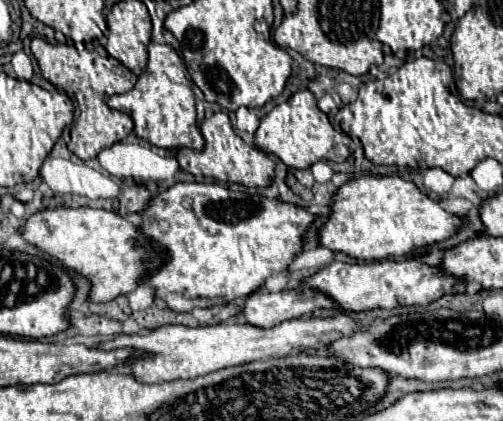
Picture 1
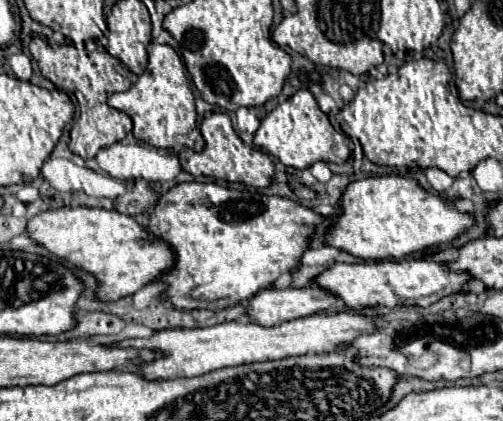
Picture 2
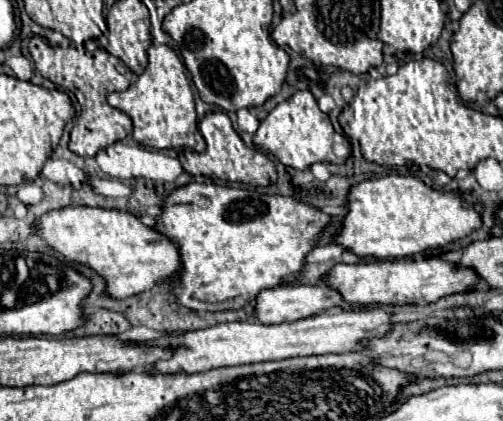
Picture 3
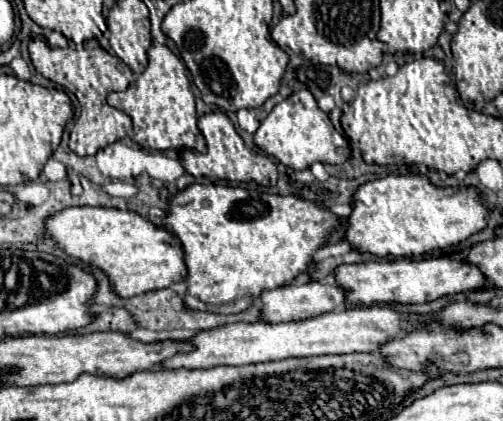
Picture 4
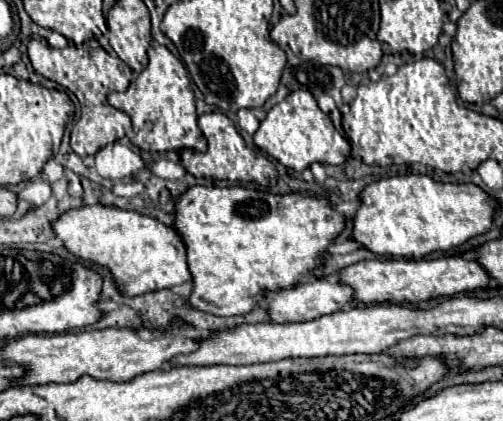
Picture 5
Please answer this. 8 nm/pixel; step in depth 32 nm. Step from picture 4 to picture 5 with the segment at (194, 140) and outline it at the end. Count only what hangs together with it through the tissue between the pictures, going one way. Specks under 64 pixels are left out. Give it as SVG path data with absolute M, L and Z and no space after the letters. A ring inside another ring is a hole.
M152 42L148 48L148 66L142 74L128 86L126 92L110 92L108 104L126 112L134 124L132 144L140 150L166 152L166 150L206 150L204 134L196 124L196 101L190 88L188 70L182 60L178 60L166 46Z

